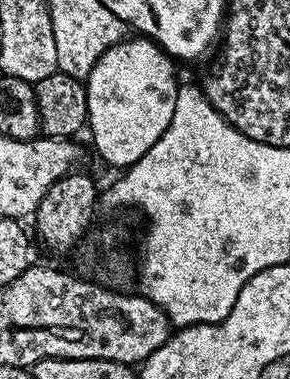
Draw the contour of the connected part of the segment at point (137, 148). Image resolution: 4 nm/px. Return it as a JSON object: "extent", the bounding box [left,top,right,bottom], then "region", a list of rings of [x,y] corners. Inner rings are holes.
{"extent":[88,36,180,167],"region":[[[134,36],[129,39],[130,46],[119,44],[100,56],[96,69],[90,73],[88,79],[88,93],[90,95],[90,116],[88,119],[88,134],[98,141],[98,154],[106,158],[110,166],[129,167],[132,160],[140,159],[156,140],[160,140],[162,131],[170,124],[170,115],[176,108],[176,96],[180,79],[174,70],[170,70],[172,59],[161,46],[150,38]]]}

